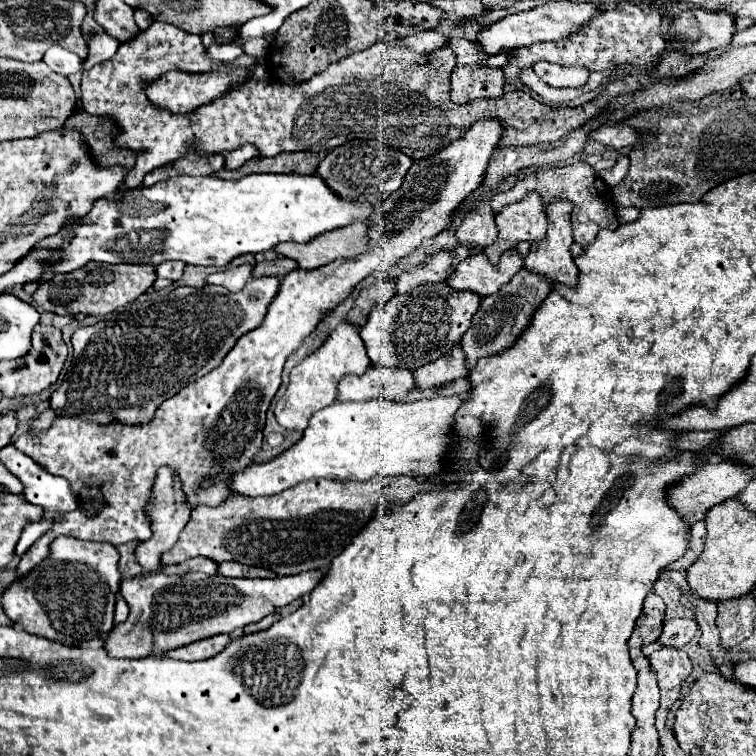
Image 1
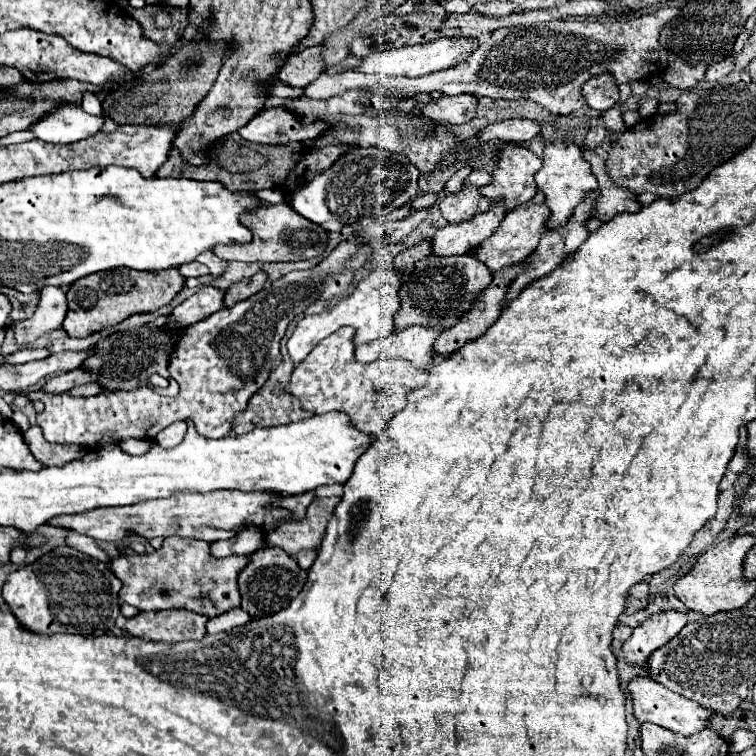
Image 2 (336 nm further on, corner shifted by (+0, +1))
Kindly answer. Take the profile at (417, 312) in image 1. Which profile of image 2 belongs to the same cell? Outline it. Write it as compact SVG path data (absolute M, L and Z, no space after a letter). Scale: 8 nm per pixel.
M472 253L468 255L454 255L454 257L438 257L428 255L414 265L414 271L408 275L410 279L400 287L400 301L402 307L394 315L396 329L410 327L410 325L440 325L452 327L460 321L460 317L470 309L474 297L490 285L492 271L486 271Z

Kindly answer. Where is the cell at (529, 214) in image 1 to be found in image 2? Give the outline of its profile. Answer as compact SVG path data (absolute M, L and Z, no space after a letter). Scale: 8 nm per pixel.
M504 143L496 151L496 169L492 181L480 189L490 201L504 199L506 209L514 209L536 195L534 175L542 167L542 159L522 145Z

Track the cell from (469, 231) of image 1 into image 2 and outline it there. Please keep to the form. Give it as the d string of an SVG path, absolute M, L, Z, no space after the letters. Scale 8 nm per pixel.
M474 169L462 183L460 191L450 193L442 203L440 203L440 211L446 217L448 223L462 223L472 219L478 213L484 213L490 207L490 201L480 195L480 187L490 183L490 175L486 171Z

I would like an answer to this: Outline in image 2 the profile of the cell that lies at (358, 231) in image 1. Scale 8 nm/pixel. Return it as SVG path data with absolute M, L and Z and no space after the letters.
M262 205L254 211L246 211L242 215L242 223L250 227L252 241L248 245L218 245L214 247L214 255L224 261L244 261L244 263L266 263L266 261L302 261L312 259L324 253L326 247L326 231L320 225L298 215L290 205Z

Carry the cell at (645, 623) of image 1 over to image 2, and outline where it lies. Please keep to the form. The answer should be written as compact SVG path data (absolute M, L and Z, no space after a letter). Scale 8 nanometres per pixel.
M638 583L634 585L630 591L628 591L628 597L626 597L626 615L632 615L636 611L642 611L646 609L648 605L648 583Z

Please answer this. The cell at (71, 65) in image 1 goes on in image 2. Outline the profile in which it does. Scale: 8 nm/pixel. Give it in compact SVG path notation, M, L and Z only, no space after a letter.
M86 93L86 95L84 95L82 109L84 109L86 113L90 113L90 115L102 115L102 113L104 113L104 111L102 111L102 103L100 103L100 99L94 97L92 93Z

